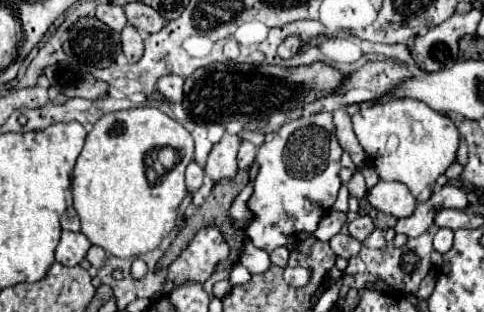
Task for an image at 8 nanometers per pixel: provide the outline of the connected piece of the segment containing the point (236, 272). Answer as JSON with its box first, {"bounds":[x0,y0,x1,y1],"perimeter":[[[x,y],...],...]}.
{"bounds":[228,263,252,285],"perimeter":[[[236,263],[236,265],[230,269],[230,277],[228,277],[228,281],[230,281],[232,285],[242,285],[242,283],[248,283],[250,279],[252,279],[252,275],[248,273],[248,269],[246,269],[244,265]]]}

